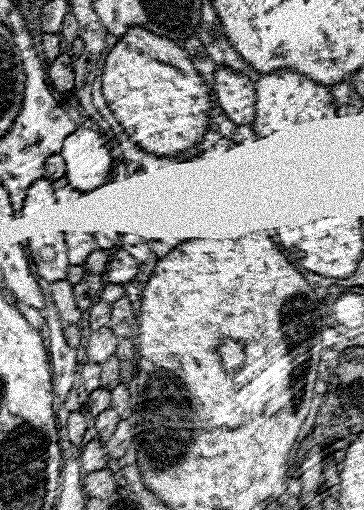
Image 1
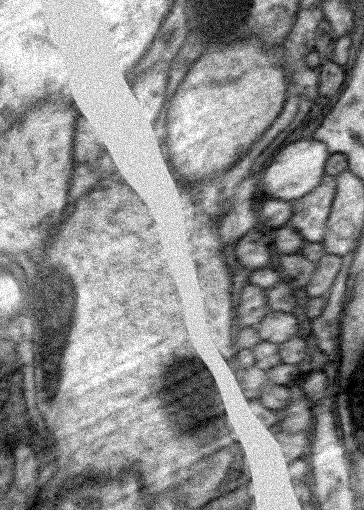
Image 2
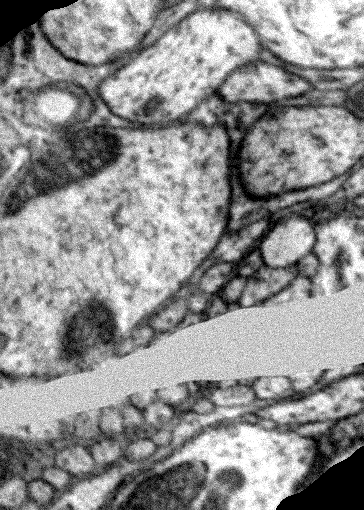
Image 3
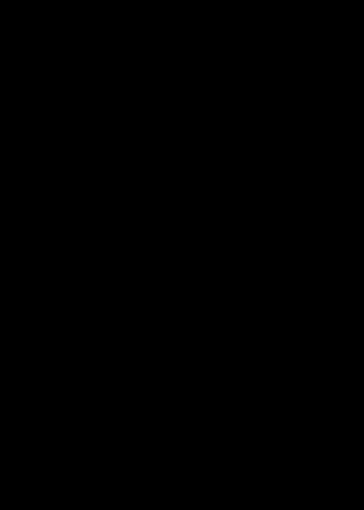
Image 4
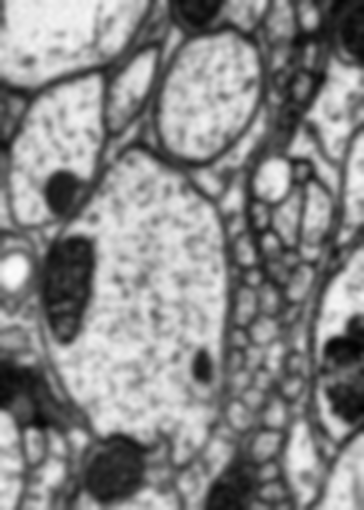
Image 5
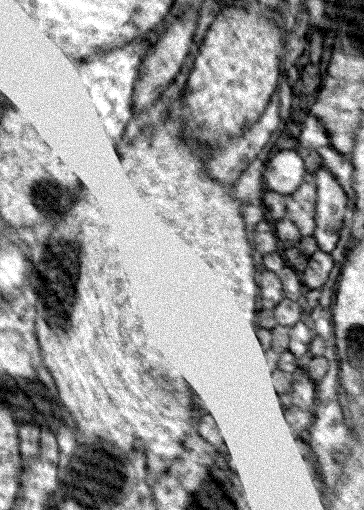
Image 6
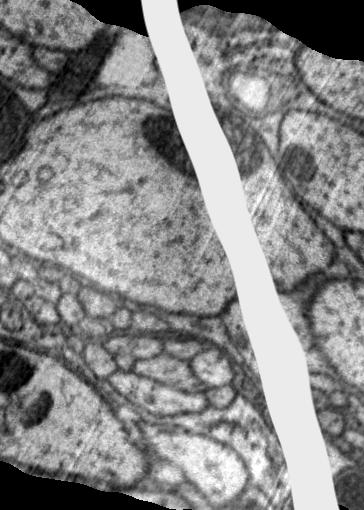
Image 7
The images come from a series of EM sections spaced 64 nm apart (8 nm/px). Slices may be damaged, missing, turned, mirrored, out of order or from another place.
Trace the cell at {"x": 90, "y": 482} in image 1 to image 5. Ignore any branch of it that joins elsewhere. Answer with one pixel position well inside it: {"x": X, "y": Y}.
{"x": 268, "y": 443}

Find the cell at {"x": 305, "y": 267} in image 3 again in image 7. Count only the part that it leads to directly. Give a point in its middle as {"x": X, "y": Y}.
{"x": 216, "y": 398}

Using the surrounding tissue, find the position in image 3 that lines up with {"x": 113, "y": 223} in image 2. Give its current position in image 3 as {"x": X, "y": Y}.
{"x": 183, "y": 170}

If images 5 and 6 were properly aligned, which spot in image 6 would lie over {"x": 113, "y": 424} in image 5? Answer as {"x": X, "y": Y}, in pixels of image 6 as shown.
{"x": 96, "y": 435}

